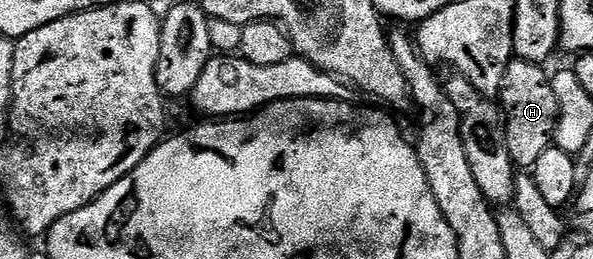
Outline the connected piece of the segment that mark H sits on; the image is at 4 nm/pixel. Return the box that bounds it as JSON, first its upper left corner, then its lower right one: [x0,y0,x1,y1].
[499,58,557,170]

